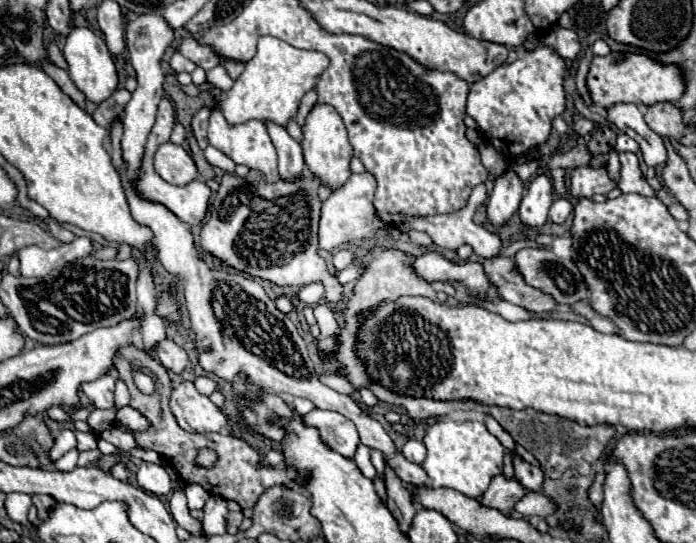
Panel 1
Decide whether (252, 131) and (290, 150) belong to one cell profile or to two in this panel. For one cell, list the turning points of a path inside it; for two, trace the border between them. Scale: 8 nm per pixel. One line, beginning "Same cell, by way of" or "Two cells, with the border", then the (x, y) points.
Two cells, with the border (264, 123), (264, 125), (266, 126), (266, 131), (269, 133), (270, 139), (273, 141), (274, 147), (276, 148), (278, 154), (278, 173), (280, 179)

